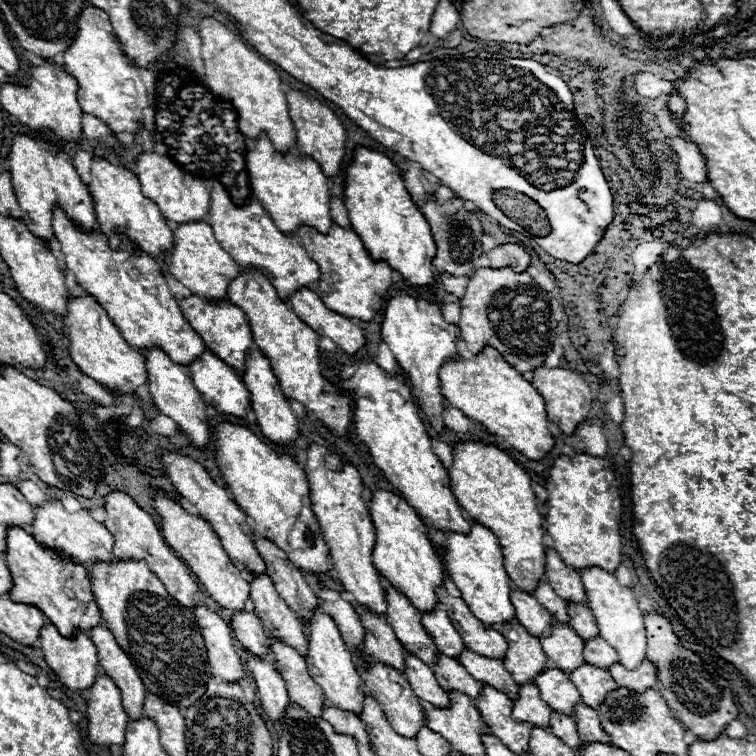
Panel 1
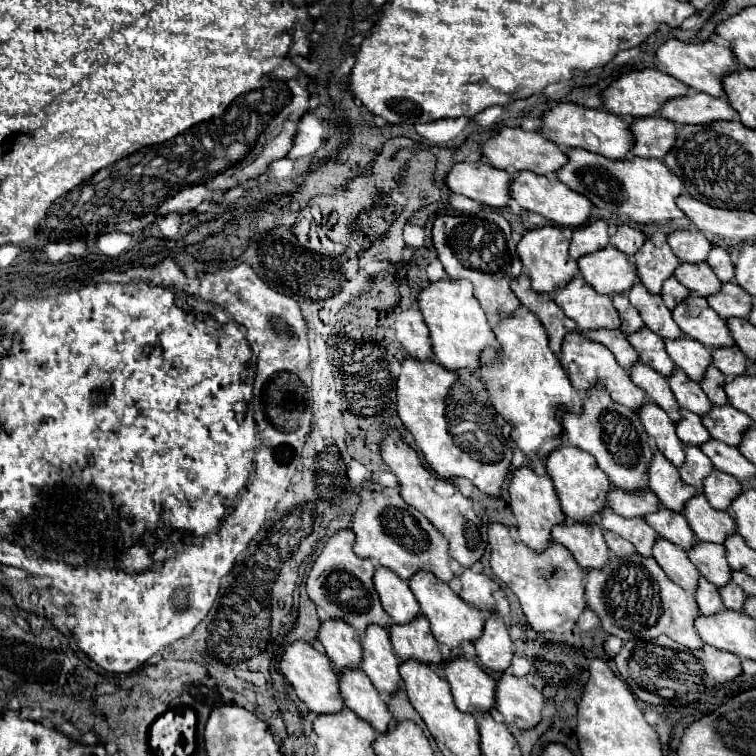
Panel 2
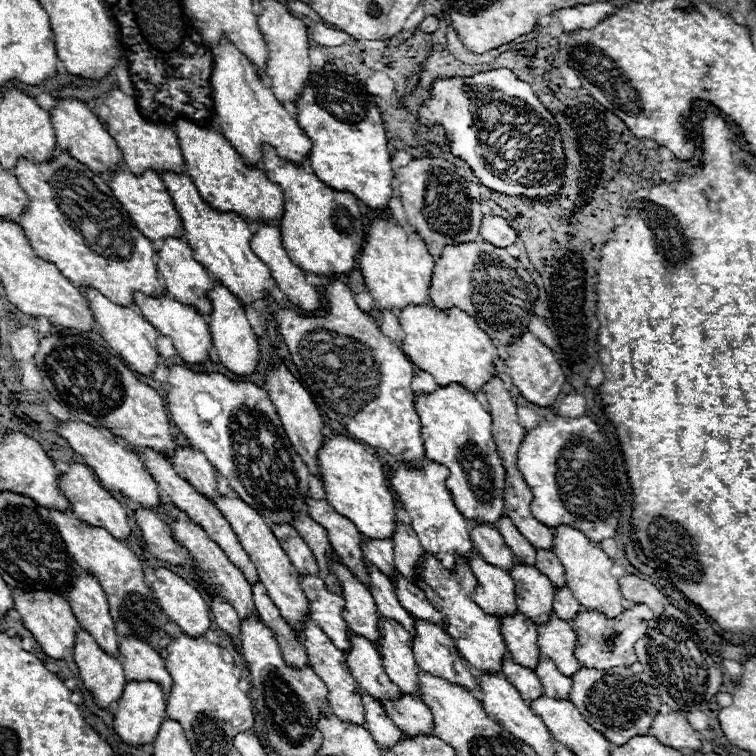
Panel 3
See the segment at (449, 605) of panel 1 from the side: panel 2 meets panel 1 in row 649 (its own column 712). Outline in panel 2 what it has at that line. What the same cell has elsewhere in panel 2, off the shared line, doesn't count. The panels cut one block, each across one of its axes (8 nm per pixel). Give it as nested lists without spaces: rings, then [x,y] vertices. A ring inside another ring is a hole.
[[[718,470],[710,472],[710,476],[704,480],[704,496],[716,510],[726,510],[730,502],[740,494],[740,490],[742,486],[738,480],[734,480],[734,476],[722,474]]]

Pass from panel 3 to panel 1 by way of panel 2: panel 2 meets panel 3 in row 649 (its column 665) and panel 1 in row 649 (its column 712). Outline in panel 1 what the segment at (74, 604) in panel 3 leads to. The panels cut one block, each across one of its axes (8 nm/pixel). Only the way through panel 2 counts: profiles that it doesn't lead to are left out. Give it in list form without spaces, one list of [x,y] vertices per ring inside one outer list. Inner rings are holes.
[[[96,626],[90,632],[90,638],[98,650],[98,664],[100,670],[110,676],[116,686],[120,688],[120,696],[122,696],[122,704],[124,704],[124,712],[128,712],[130,720],[136,718],[144,718],[144,684],[132,664],[132,660],[128,658],[128,654],[118,646],[114,634],[104,626]]]

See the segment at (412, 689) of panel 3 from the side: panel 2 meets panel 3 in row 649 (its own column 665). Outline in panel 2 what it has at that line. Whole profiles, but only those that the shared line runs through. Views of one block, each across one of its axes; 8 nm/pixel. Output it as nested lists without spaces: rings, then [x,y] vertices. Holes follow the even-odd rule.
[[[634,364],[634,368],[630,368],[630,378],[634,384],[638,384],[646,396],[656,402],[668,416],[672,422],[676,422],[680,418],[680,408],[678,408],[678,402],[674,400],[674,394],[672,390],[668,388],[668,382],[662,374],[654,372],[654,368],[650,368],[648,364]]]

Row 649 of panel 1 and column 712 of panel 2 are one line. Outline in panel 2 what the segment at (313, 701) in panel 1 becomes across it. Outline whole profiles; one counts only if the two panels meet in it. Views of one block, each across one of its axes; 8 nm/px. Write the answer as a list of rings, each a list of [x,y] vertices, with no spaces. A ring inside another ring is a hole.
[[[702,262],[702,264],[680,264],[674,270],[674,276],[694,294],[698,296],[710,296],[720,290],[720,280],[714,276],[712,268]]]

